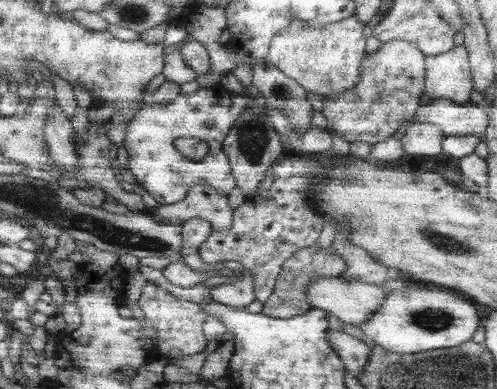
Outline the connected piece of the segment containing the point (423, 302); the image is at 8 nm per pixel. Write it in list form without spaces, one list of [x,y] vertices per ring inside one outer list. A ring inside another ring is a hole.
[[[420,288],[416,291],[392,292],[386,293],[386,299],[382,307],[372,314],[372,317],[359,327],[364,336],[375,342],[376,346],[394,354],[416,354],[418,352],[427,352],[428,350],[437,350],[440,348],[453,348],[464,344],[472,339],[476,328],[480,325],[481,319],[478,318],[478,312],[470,301],[462,300],[458,294],[441,292],[438,290],[428,290]]]

